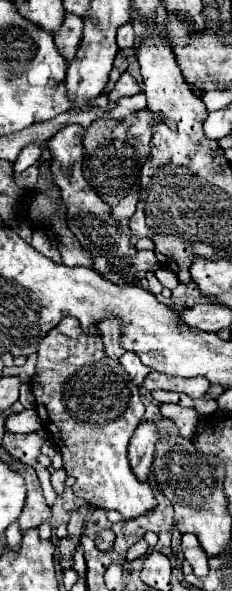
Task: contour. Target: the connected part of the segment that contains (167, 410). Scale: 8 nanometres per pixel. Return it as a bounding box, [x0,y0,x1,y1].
[160,404,198,438]

